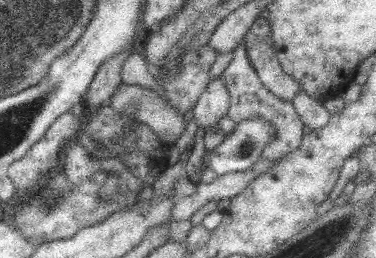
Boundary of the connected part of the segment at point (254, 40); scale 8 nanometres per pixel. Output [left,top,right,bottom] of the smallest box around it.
[241,16,303,101]

